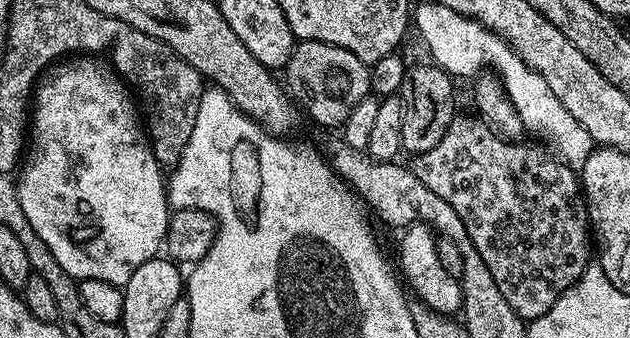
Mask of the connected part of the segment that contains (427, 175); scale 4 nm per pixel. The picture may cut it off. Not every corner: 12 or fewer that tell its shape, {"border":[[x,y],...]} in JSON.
{"border":[[454,117],[413,173],[519,317],[590,265],[574,167]]}

